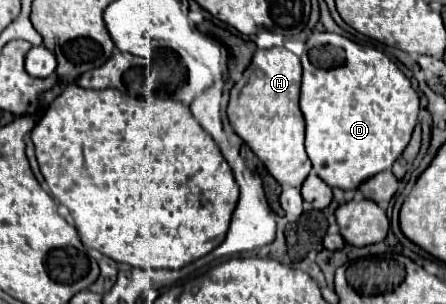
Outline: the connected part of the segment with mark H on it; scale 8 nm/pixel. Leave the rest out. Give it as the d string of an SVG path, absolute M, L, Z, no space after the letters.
M271 47L259 49L253 55L251 65L243 71L243 77L233 85L227 107L229 123L235 129L235 133L253 149L253 153L263 161L267 171L283 187L279 203L285 209L289 221L297 221L303 213L303 197L301 191L295 188L302 186L311 171L311 161L303 145L305 121L299 109L299 95L301 95L299 57L287 51L285 47Z

